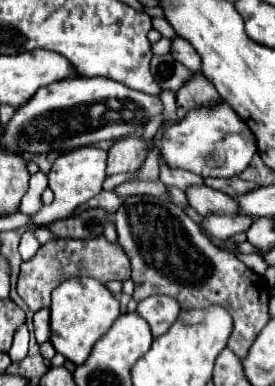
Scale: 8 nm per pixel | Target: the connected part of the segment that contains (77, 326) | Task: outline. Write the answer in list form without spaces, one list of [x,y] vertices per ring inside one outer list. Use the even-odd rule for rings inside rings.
[[[74,277],[54,289],[50,313],[50,343],[74,365],[82,365],[88,359],[94,343],[112,327],[112,323],[120,315],[120,301],[100,281],[90,277]]]

